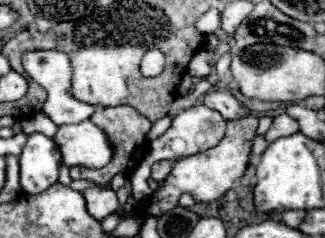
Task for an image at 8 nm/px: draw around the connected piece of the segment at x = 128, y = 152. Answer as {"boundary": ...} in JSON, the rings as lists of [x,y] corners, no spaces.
{"boundary":[[[115,106],[115,108],[99,108],[93,116],[91,116],[91,122],[97,124],[101,130],[105,130],[105,134],[109,136],[113,148],[115,148],[115,154],[113,154],[113,160],[99,168],[99,170],[91,170],[91,168],[81,168],[81,166],[73,166],[71,168],[71,178],[73,180],[89,180],[89,182],[95,182],[99,186],[105,186],[111,182],[111,178],[119,172],[131,172],[145,156],[147,148],[149,148],[149,140],[147,140],[147,134],[151,130],[151,120],[147,120],[145,116],[141,116],[135,108],[131,106]]]}

